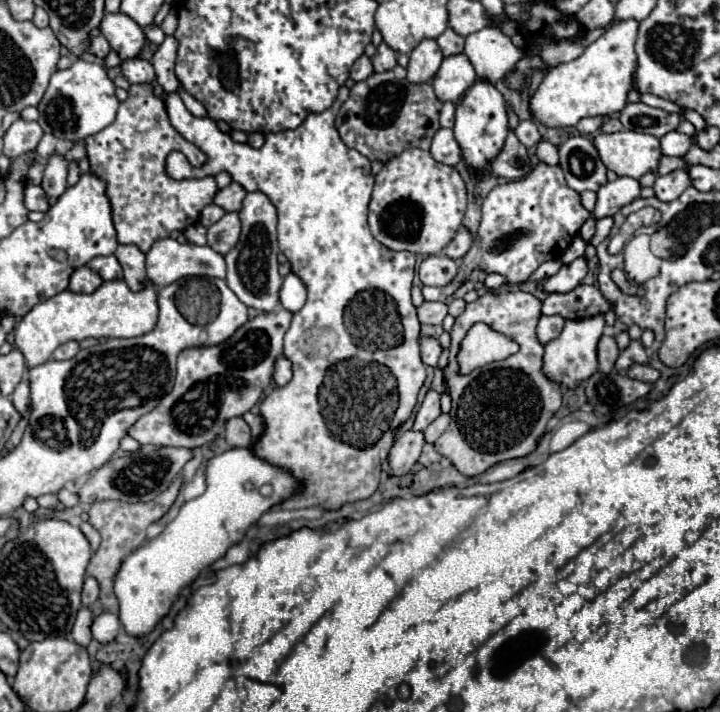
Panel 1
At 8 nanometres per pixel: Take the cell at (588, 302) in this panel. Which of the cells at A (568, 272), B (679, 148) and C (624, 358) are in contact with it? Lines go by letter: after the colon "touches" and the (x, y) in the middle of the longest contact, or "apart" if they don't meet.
A: touches (566, 291)
B: apart
C: apart

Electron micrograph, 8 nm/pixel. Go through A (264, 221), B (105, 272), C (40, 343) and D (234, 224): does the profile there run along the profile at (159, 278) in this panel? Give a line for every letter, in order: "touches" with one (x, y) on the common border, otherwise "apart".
A: touches (225, 267)
B: apart
C: touches (153, 282)
D: touches (215, 250)

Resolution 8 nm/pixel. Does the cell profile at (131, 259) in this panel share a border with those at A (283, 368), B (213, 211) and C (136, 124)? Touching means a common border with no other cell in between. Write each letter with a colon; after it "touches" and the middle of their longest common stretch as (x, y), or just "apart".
A: apart
B: apart
C: touches (134, 245)

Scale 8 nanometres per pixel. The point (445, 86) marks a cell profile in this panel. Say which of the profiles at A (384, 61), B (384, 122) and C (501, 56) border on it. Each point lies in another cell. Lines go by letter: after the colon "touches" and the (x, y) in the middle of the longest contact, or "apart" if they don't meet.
A: apart
B: touches (435, 93)
C: touches (471, 63)

